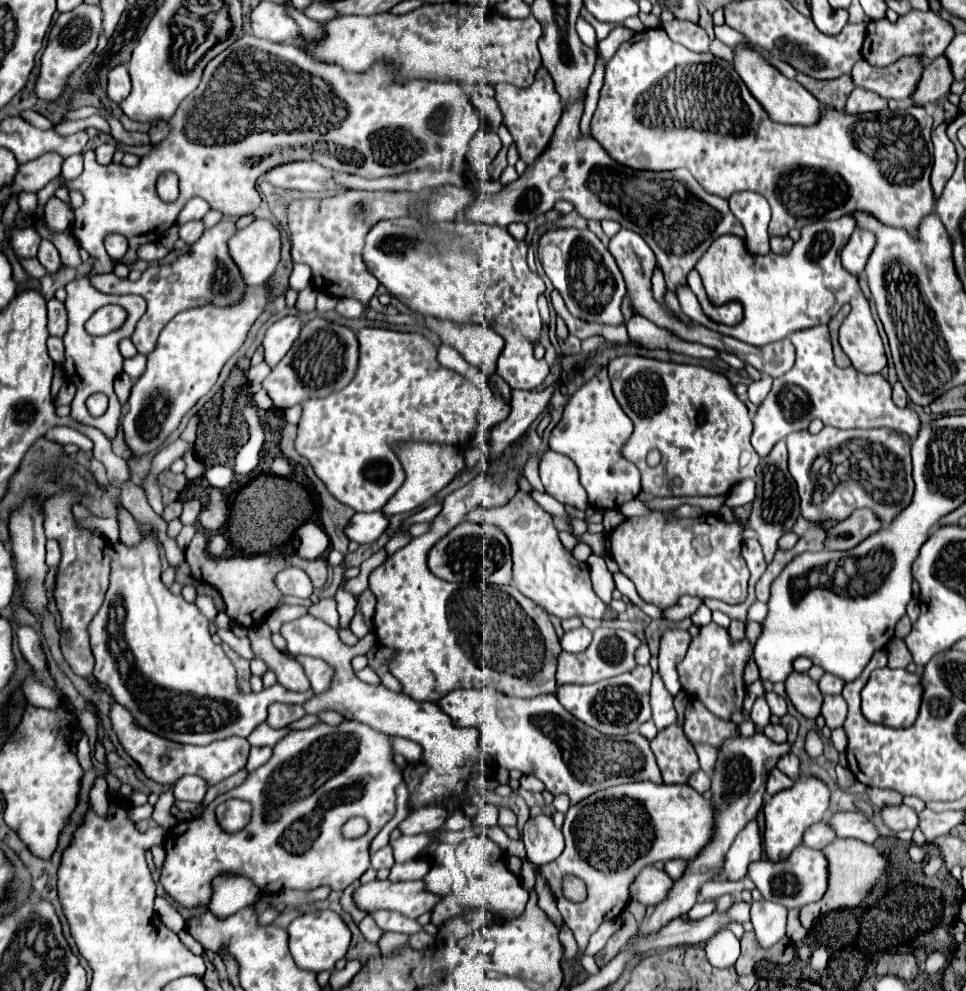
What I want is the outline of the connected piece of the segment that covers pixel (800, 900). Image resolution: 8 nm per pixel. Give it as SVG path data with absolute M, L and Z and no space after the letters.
M799 846L785 862L773 864L769 860L759 860L751 864L749 876L765 900L783 904L785 908L803 908L803 904L821 900L823 892L827 892L827 858L821 850Z

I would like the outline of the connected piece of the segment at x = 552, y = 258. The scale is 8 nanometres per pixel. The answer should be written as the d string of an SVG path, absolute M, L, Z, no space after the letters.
M547 230L539 238L539 262L573 316L587 322L603 322L611 326L621 324L621 300L625 294L625 282L615 264L615 258L591 230Z

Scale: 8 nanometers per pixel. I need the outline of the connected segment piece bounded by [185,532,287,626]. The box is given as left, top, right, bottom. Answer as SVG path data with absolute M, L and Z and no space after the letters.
M197 532L191 544L185 550L185 560L191 566L193 576L201 576L207 584L219 588L221 598L227 608L227 616L241 626L259 626L263 616L271 612L279 600L281 592L277 590L273 578L287 566L287 560L273 554L255 554L255 556L233 556L233 558L213 558L207 554L209 536L205 532Z

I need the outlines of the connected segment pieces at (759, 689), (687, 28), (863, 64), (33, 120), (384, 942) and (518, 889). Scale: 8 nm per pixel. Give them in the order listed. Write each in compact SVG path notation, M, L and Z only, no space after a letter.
M757 680L751 685L746 686L746 695L743 702L743 709L750 712L755 700L759 697L765 696L766 692L761 680Z
M673 20L673 22L663 22L665 32L669 34L671 40L683 44L685 48L693 52L709 52L709 36L707 32L697 26L695 22L689 20Z
M905 56L903 60L897 60L885 68L875 68L861 58L851 70L851 78L855 86L873 90L883 98L905 100L913 96L923 70L925 60L915 60L913 56Z
M33 110L21 112L21 118L25 118L31 126L35 126L35 128L39 128L39 130L51 130L51 128L53 128L53 124L51 124L45 116L41 116L41 114L33 112Z
M383 934L383 938L379 940L379 948L383 954L395 950L397 946L401 946L405 942L405 936L403 934Z
M473 836L469 838L469 842L471 844L467 842L457 844L455 855L460 869L458 875L454 876L454 890L433 908L431 922L435 926L441 926L447 918L459 916L461 912L471 908L485 908L489 912L495 912L499 916L497 920L515 918L525 910L529 894L521 886L521 880L507 870L503 850L487 836Z

